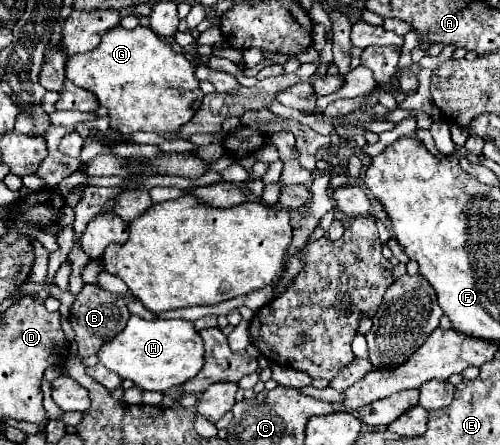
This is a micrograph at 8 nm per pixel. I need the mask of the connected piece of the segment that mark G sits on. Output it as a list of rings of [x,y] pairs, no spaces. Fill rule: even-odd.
[[[114,26],[102,36],[102,42],[86,52],[86,54],[72,54],[66,58],[66,78],[80,88],[86,88],[96,94],[100,106],[106,106],[112,116],[110,128],[116,130],[124,140],[130,138],[132,132],[146,130],[146,132],[178,132],[180,126],[192,120],[194,110],[198,110],[198,102],[202,102],[204,94],[198,86],[198,78],[194,76],[194,64],[190,64],[180,52],[172,52],[170,42],[158,38],[148,26],[136,26],[134,30],[126,30],[122,26]]]

